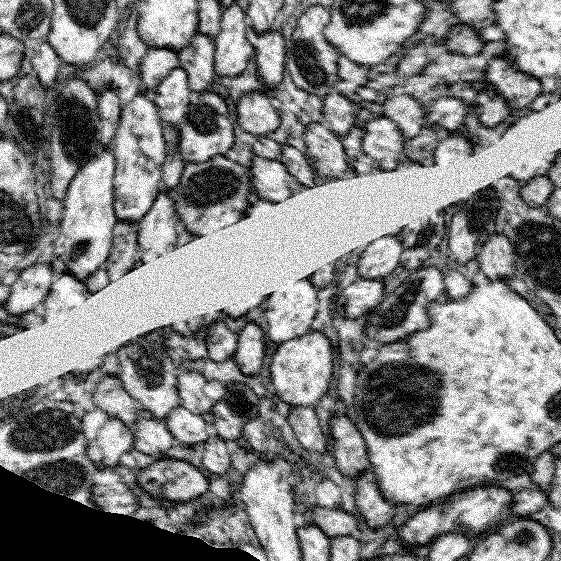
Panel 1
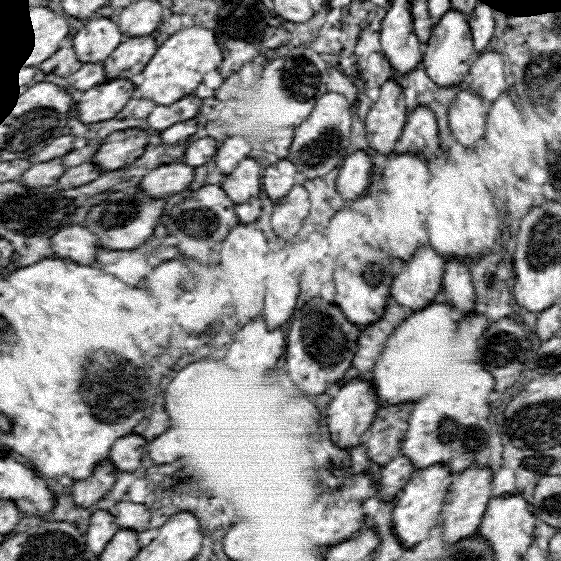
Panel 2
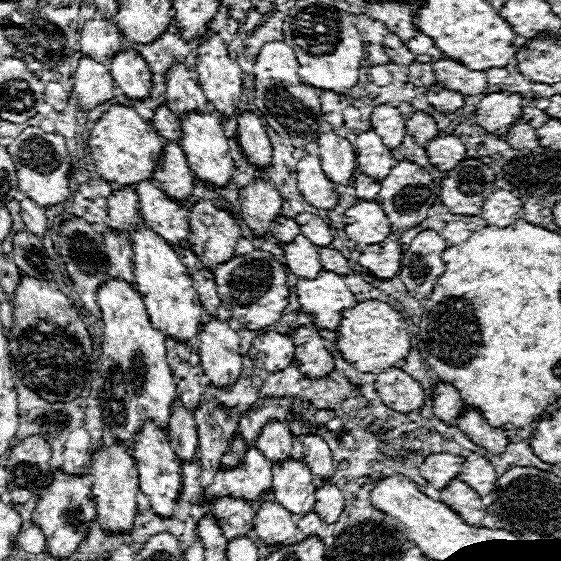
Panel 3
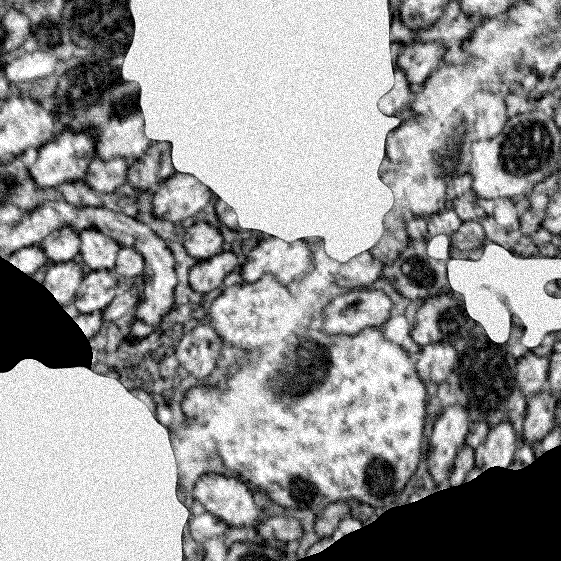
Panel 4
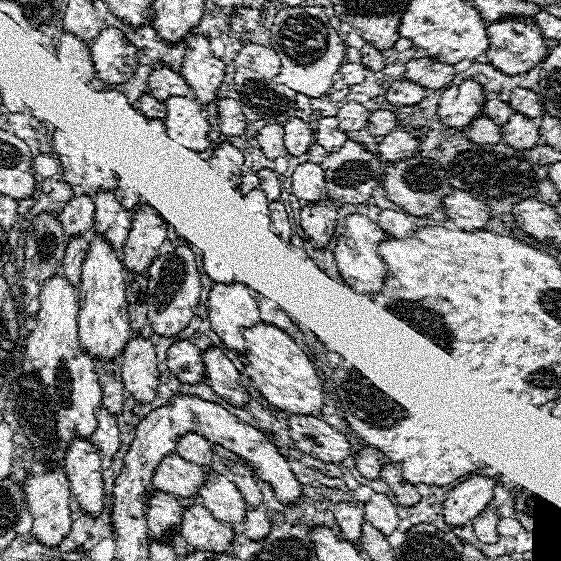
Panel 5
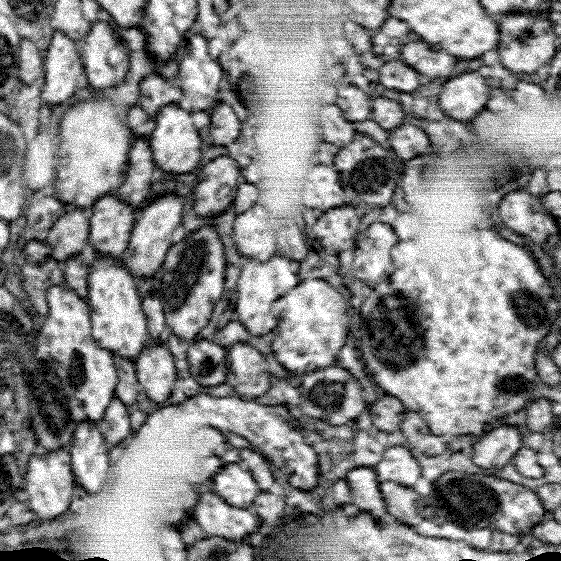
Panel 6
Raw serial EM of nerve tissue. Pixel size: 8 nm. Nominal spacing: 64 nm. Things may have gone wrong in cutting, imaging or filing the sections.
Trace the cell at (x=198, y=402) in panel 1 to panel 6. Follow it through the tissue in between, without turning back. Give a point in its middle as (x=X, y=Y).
(x=209, y=441)

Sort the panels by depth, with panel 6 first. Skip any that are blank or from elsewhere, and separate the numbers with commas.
6, 5, 4, 3, 2, 1

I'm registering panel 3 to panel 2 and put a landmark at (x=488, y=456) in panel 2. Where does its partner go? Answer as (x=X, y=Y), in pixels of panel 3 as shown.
(x=98, y=409)

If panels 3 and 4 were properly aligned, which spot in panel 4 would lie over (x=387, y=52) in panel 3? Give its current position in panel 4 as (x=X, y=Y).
(x=525, y=215)

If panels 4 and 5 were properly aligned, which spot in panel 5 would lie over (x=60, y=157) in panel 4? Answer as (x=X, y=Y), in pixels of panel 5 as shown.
(x=79, y=465)

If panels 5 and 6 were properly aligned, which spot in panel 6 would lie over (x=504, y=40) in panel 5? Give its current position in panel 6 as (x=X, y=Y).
(x=511, y=37)

